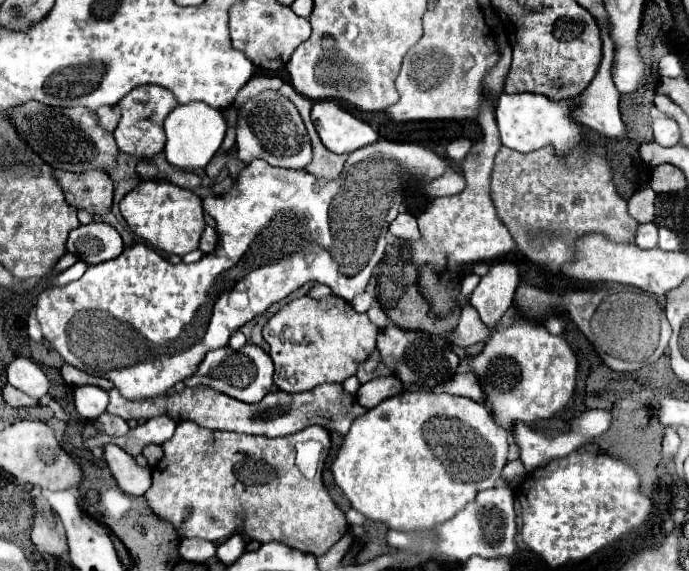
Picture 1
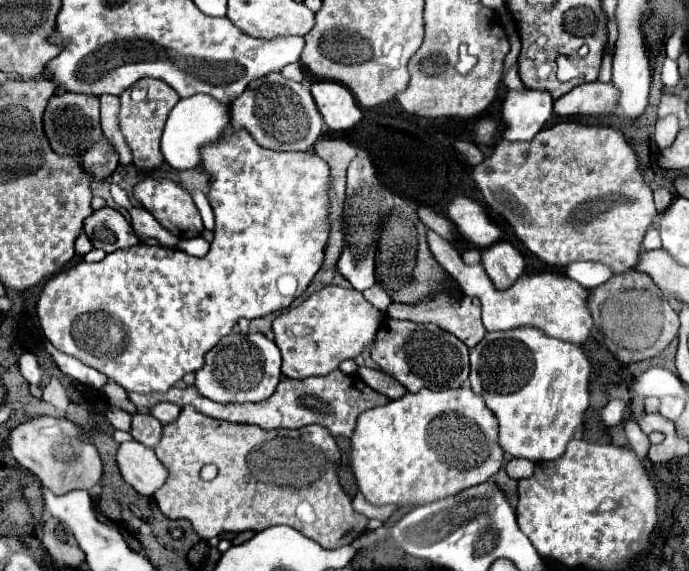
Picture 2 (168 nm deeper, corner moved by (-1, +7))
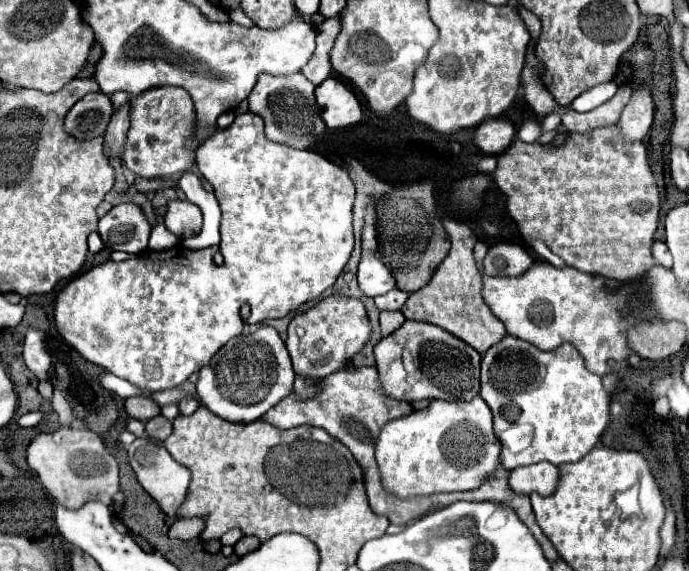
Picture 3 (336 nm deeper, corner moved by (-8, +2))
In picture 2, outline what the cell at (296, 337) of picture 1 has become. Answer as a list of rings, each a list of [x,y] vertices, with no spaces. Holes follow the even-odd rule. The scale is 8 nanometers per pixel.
[[[324,286],[308,300],[276,316],[272,330],[276,334],[276,346],[282,352],[282,374],[286,378],[310,378],[326,376],[334,372],[346,358],[356,358],[380,328],[382,314],[376,310],[358,290],[346,290],[340,286]]]

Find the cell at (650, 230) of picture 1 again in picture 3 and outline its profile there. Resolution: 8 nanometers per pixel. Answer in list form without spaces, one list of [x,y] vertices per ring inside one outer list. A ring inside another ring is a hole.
[[[655,241],[653,243],[653,257],[655,257],[655,261],[659,263],[659,265],[663,265],[663,267],[671,267],[671,257],[669,257],[669,249],[667,249],[667,245],[663,243],[663,241]]]

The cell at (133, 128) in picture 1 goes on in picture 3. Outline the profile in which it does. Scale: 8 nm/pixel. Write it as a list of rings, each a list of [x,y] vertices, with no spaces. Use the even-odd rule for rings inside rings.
[[[155,87],[149,89],[131,101],[131,127],[127,133],[125,149],[123,149],[123,165],[131,169],[135,175],[145,179],[155,177],[171,177],[179,175],[183,171],[191,171],[195,167],[195,153],[189,153],[185,149],[185,141],[189,139],[189,133],[193,133],[193,121],[195,121],[195,107],[191,95],[181,87]]]

